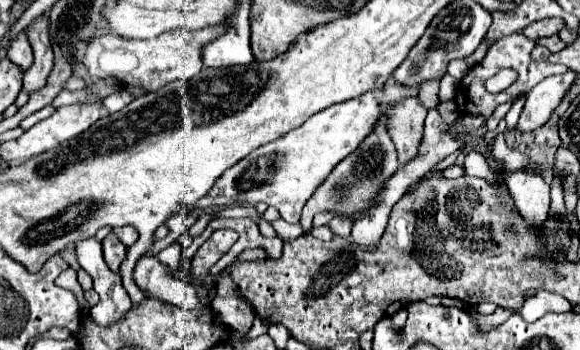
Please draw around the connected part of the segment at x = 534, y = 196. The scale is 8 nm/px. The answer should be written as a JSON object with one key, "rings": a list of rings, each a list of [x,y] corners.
{"rings":[[[504,175],[504,181],[520,217],[526,219],[524,223],[530,223],[532,229],[540,229],[549,216],[550,187],[544,179],[534,179],[534,175]]]}

